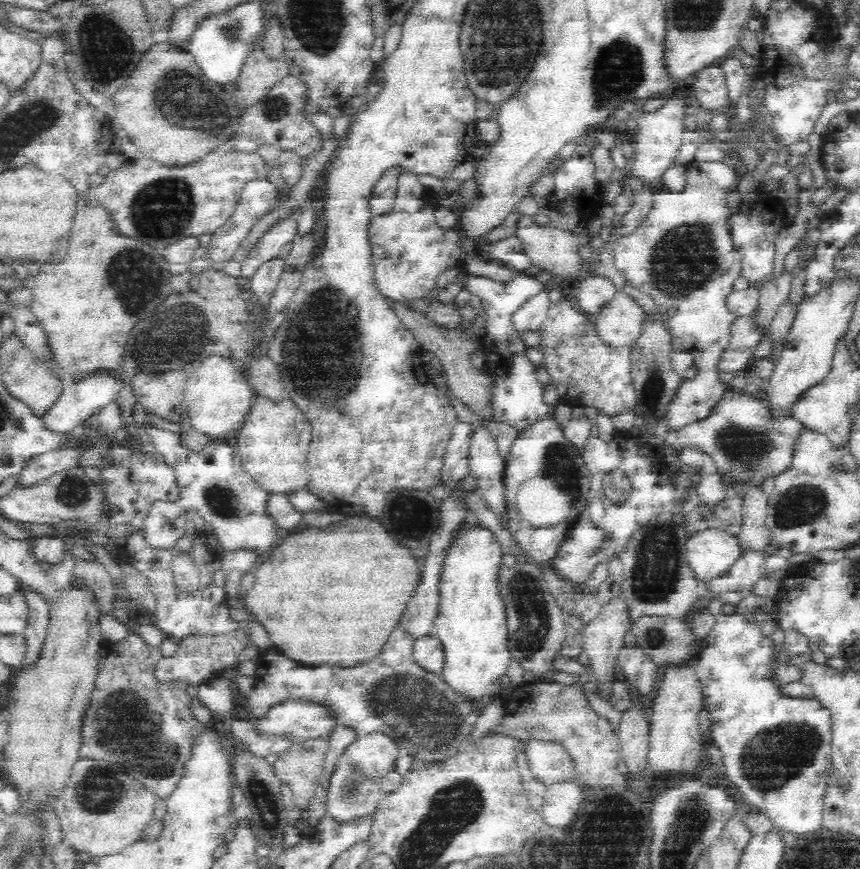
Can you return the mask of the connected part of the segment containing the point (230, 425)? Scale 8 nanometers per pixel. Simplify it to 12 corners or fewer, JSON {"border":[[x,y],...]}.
{"border":[[210,355],[187,376],[191,427],[231,439],[256,394],[230,359]]}

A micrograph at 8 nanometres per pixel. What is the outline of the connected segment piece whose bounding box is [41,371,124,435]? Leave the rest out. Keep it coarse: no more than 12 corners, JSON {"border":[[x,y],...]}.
{"border":[[95,372],[67,384],[41,417],[70,435],[118,396],[124,382]]}

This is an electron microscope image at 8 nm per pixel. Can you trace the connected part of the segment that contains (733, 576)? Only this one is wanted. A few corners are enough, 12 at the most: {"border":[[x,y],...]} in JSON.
{"border":[[741,550],[728,572],[708,590],[753,590],[763,574],[765,555]]}

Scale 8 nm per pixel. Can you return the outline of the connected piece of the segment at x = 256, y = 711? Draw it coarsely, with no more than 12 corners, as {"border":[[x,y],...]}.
{"border":[[398,624],[378,656],[308,667],[260,650],[254,721],[316,700],[419,764],[464,748],[482,709],[418,666]]}

